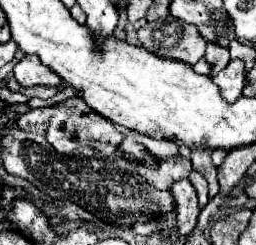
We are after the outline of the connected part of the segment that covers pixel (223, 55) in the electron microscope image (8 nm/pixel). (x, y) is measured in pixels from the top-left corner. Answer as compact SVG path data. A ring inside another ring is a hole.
M209 43L207 45L207 53L205 53L205 59L213 65L213 71L211 71L211 77L217 75L221 69L227 67L227 63L231 61L229 57L229 51L217 43Z

